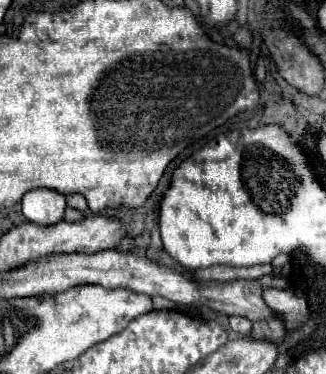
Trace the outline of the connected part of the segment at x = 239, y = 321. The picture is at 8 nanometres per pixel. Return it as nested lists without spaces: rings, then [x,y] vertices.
[[[230,317],[230,327],[232,331],[238,331],[242,335],[250,335],[250,329],[252,329],[252,323],[244,317]]]

